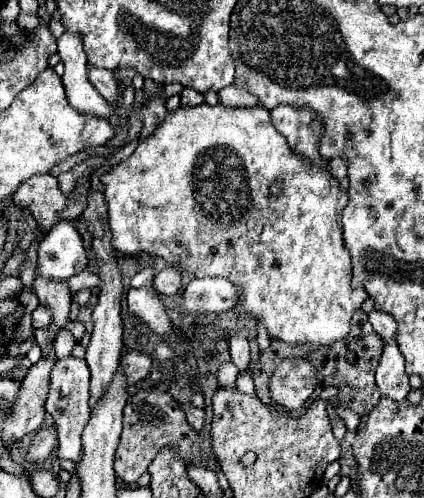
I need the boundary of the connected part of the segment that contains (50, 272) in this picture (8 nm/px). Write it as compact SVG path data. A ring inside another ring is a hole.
M60 220L40 242L38 274L52 280L68 280L88 266L84 240L72 222Z

